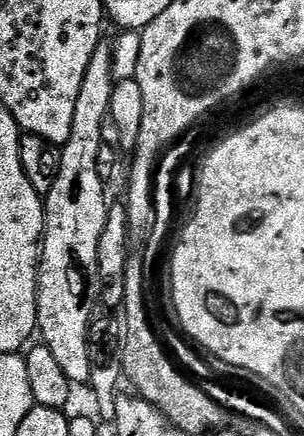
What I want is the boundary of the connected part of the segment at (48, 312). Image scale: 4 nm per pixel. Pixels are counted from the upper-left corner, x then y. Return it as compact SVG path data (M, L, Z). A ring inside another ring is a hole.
M100 41L93 52L93 60L89 60L89 68L85 72L85 80L81 80L81 92L77 95L77 108L73 112L73 132L69 132L69 140L61 147L61 176L57 176L57 184L45 195L47 211L47 228L43 235L41 261L39 263L39 299L37 300L37 316L39 325L37 334L42 345L53 352L57 364L65 371L65 376L73 384L90 383L91 365L89 364L89 348L87 343L91 333L91 313L99 300L101 283L99 265L97 264L97 248L101 248L101 232L105 232L105 220L109 209L107 194L103 191L105 182L97 172L97 156L103 145L101 124L111 113L113 88L116 84L114 74L114 52L112 43Z

